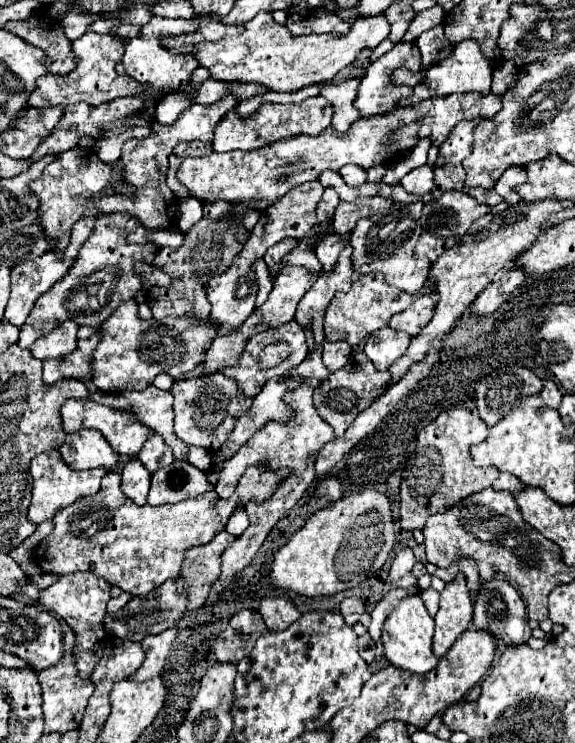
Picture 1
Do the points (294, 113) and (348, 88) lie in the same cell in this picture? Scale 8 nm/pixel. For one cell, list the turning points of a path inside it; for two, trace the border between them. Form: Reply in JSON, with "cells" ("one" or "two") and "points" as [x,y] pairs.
{"cells":"two","points":[[319,95],[324,96],[331,103],[333,109],[331,125]]}

